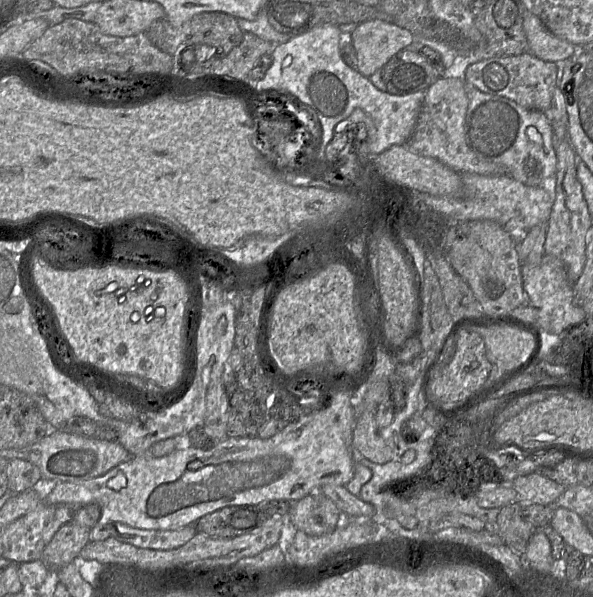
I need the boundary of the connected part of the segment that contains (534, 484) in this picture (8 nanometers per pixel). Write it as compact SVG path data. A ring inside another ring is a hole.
M541 472L518 476L512 486L517 493L518 503L554 506L566 488L545 477Z

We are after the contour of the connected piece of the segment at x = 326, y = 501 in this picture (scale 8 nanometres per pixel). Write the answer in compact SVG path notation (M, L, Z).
M314 492L291 503L289 519L311 536L323 536L337 528L340 510L332 500Z

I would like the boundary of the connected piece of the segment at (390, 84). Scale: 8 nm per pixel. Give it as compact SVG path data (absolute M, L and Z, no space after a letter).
M407 49L391 57L382 67L386 91L394 95L426 90L439 77L425 56Z

